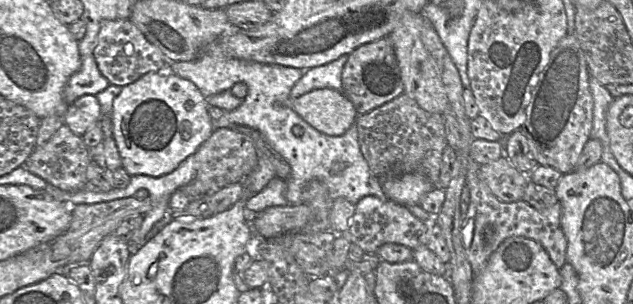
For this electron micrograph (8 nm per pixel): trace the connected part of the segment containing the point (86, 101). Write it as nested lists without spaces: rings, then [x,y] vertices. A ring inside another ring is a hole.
[[[83,95],[71,103],[64,115],[64,124],[78,136],[83,136],[102,117],[95,95]]]

